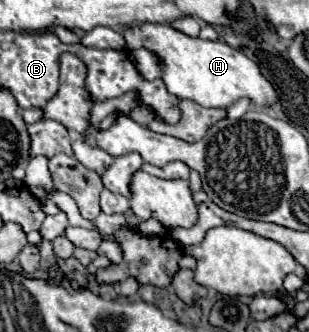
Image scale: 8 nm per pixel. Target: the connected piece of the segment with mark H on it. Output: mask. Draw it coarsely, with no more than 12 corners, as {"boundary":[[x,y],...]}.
{"boundary":[[168,24],[124,26],[164,66],[168,92],[204,108],[278,100],[260,66]]}

